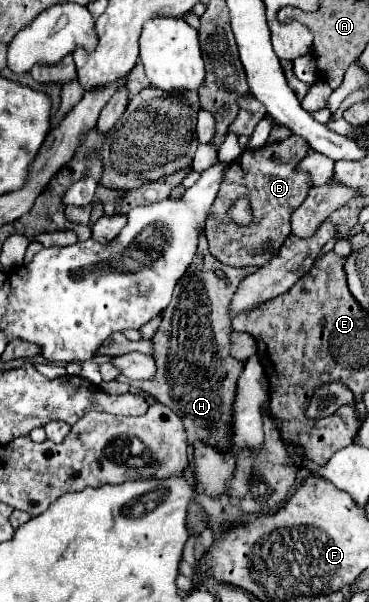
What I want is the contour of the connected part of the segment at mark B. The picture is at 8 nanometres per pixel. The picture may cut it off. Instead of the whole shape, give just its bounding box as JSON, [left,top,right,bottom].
[205,135,313,267]

